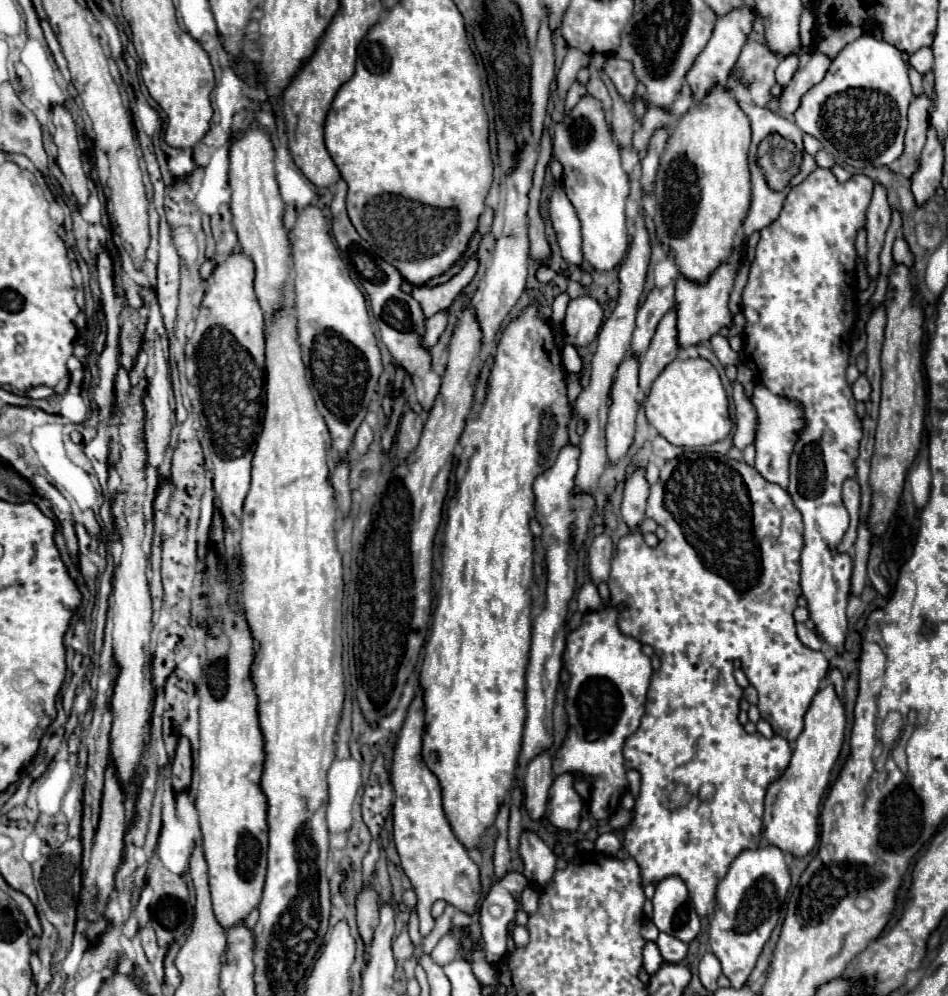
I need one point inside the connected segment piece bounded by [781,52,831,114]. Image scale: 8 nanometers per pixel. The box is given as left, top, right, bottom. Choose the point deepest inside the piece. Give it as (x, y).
(812, 67)

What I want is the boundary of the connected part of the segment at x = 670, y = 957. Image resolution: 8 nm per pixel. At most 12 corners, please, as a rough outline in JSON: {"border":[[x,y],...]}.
{"border":[[659,934],[657,948],[665,962],[681,962],[687,944]]}

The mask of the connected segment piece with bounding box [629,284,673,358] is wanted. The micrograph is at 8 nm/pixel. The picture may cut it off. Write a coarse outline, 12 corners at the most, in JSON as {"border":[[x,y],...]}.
{"border":[[673,284],[647,294],[637,312],[631,356],[647,352],[673,308]]}

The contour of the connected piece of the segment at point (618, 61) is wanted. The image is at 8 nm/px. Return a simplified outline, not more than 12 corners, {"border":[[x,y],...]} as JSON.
{"border":[[609,58],[605,74],[617,92],[631,100],[637,78],[633,64],[623,58]]}

